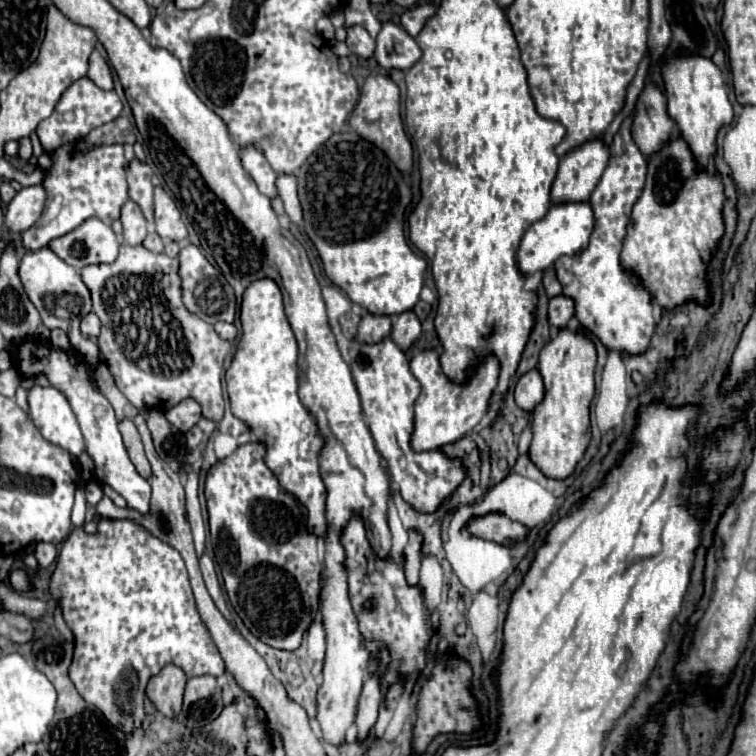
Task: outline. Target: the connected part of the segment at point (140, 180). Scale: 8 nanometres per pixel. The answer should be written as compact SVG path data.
M133 159L127 167L127 183L129 183L129 199L135 201L145 219L153 223L153 183L151 183L153 171L147 163L141 163Z

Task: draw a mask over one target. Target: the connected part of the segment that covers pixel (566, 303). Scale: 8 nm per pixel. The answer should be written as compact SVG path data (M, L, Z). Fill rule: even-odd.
M555 295L549 301L549 321L551 325L563 329L567 327L567 321L571 319L571 315L575 313L575 303L571 297L567 295Z

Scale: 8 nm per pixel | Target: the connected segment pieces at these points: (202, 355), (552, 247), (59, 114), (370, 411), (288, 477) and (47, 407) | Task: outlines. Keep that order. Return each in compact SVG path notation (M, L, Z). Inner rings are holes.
M121 245L119 249L119 257L109 263L109 265L89 265L81 271L81 277L85 281L85 285L91 289L91 297L93 297L93 311L95 315L101 319L101 335L99 335L99 351L101 351L101 357L103 361L107 363L113 379L115 379L115 385L123 391L123 395L137 407L137 409L143 409L143 407L157 407L157 409L173 409L177 403L181 403L183 399L191 397L195 399L201 407L203 407L203 415L213 419L213 421L221 421L223 417L223 387L221 387L221 369L223 369L223 359L225 355L229 353L231 349L231 343L221 339L215 331L213 331L213 325L209 325L207 321L199 319L197 315L189 313L185 307L183 307L183 293L181 293L181 277L179 277L179 261L177 259L171 259L167 257L165 253L161 255L155 255L151 253L149 249L145 249L143 245L139 247L131 247L131 245Z
M581 201L581 203L555 203L547 215L539 221L535 221L527 233L523 235L523 241L519 245L517 251L517 261L519 261L519 269L525 275L531 275L535 271L545 271L551 263L555 263L561 255L575 255L581 253L583 249L587 249L591 233L595 231L595 213L589 201Z
M83 77L75 81L75 85L67 89L67 93L63 93L63 97L59 99L59 105L55 107L55 113L47 121L39 123L37 135L41 139L43 149L47 153L53 153L57 147L69 141L75 141L79 137L85 137L91 129L115 121L121 115L121 109L123 109L123 103L115 91L103 91L91 79Z
M385 337L379 343L361 343L357 349L349 349L349 357L363 417L377 449L387 461L393 481L399 485L403 499L417 511L435 511L439 503L465 479L465 471L459 459L451 461L437 449L425 453L411 451L409 439L413 433L413 403L419 395L419 385L409 371L407 355L391 337Z
M271 279L253 281L241 303L243 337L227 369L227 393L231 411L267 445L265 463L279 479L281 487L293 493L309 511L309 529L325 535L325 485L319 475L317 455L323 439L311 413L301 405L298 395L297 341L283 313L283 299Z
M35 385L29 391L29 413L35 427L49 443L59 445L75 457L81 455L81 451L85 449L83 433L63 391L51 385Z

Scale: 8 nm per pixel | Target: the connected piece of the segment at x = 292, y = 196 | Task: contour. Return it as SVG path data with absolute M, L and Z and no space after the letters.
M279 175L277 177L277 191L279 191L279 197L285 205L285 211L289 215L289 219L299 225L303 221L303 213L301 213L301 205L299 205L299 199L297 199L297 181L295 181L295 175Z

